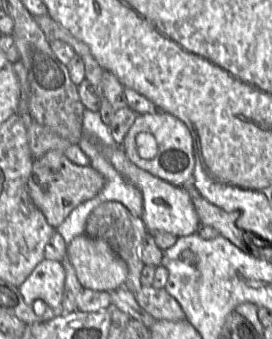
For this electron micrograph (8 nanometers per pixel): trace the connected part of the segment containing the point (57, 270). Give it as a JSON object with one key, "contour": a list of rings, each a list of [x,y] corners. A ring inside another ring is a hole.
{"contour":[[[42,260],[18,287],[27,304],[41,300],[55,310],[61,308],[65,270],[59,261]]]}

